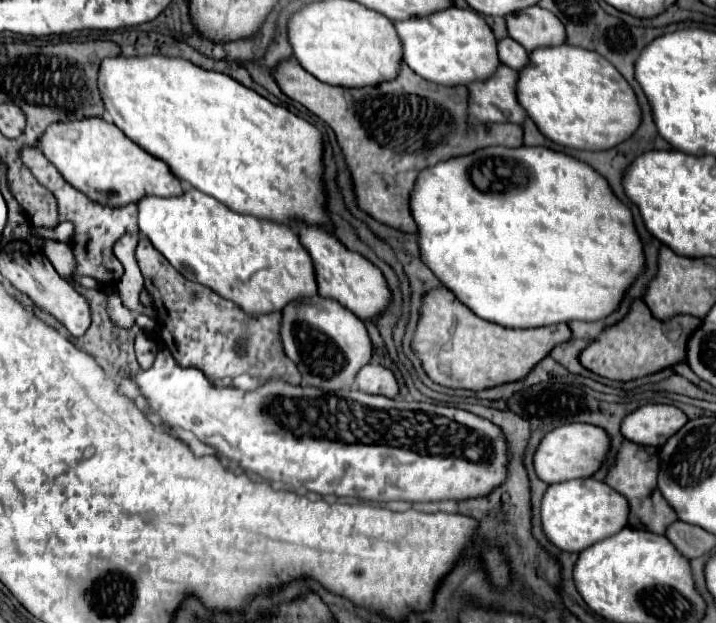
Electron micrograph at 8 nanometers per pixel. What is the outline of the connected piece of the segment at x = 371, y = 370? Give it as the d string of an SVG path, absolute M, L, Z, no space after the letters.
M369 362L367 366L363 366L359 370L359 374L355 376L355 388L359 388L361 392L367 392L367 394L381 394L387 398L399 396L397 394L399 388L397 388L397 380L395 380L393 372L375 362Z

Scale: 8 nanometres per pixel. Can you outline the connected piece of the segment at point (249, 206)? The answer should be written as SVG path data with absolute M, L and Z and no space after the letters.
M163 54L105 58L99 66L97 86L107 120L123 130L137 146L161 158L183 182L189 182L193 188L241 214L289 224L291 220L303 220L331 230L325 218L325 192L321 184L321 134L287 108L271 104L227 74L205 70L189 60Z

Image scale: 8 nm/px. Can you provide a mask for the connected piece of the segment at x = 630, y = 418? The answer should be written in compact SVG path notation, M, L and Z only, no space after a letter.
M645 404L623 418L621 434L635 444L659 448L685 422L687 422L687 416L675 406Z

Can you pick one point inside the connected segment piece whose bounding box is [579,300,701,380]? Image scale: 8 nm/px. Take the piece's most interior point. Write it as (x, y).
(640, 344)

